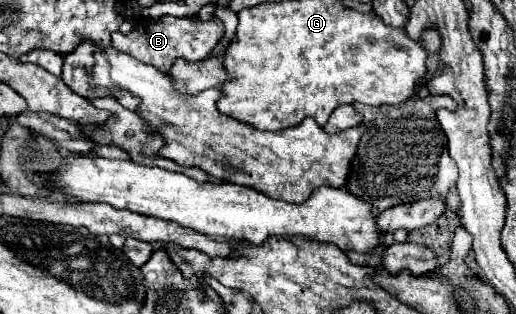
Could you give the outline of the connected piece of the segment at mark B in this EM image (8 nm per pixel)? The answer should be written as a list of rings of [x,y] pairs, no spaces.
[[[161,16],[157,20],[153,18],[139,18],[129,34],[115,32],[113,46],[119,52],[125,52],[143,64],[151,64],[161,72],[169,72],[173,62],[177,58],[183,58],[187,62],[199,62],[205,60],[207,54],[213,50],[213,46],[223,38],[225,26],[219,18],[209,18],[209,20],[199,20],[199,16],[189,16],[189,18],[175,18],[175,16]]]

